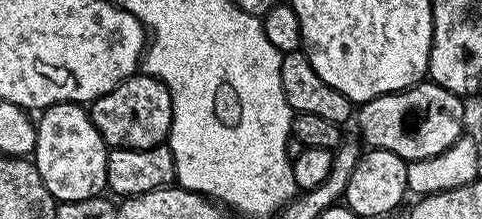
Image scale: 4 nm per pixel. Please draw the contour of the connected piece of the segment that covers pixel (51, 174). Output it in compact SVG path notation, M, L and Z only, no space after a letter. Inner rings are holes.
M64 101L49 106L36 118L35 124L37 142L31 160L54 201L60 203L102 196L107 189L109 149L95 123L91 123L88 108L81 103Z

